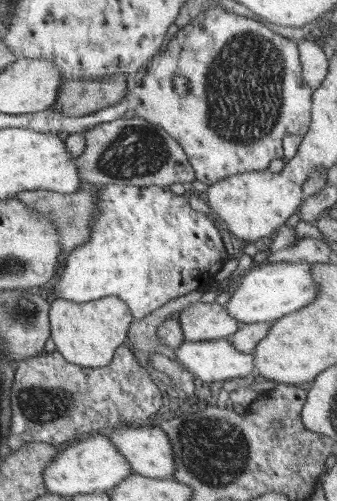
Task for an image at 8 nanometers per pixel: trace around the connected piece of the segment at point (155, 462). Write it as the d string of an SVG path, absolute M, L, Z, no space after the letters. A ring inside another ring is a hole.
M124 427L108 432L116 449L130 462L133 473L147 478L173 479L174 452L167 434L159 427Z

